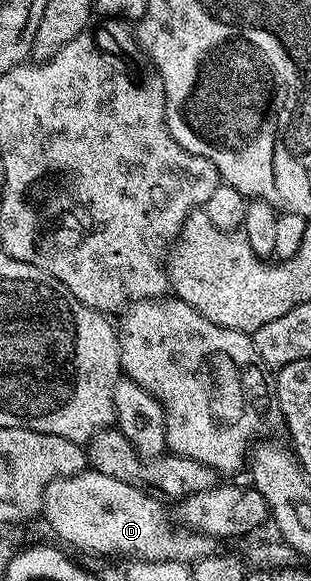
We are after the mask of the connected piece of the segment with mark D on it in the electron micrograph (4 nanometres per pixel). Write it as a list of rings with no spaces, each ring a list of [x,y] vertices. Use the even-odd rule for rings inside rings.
[[[84,471],[49,483],[43,496],[42,516],[47,517],[52,531],[61,540],[76,545],[83,553],[96,553],[99,557],[196,563],[216,552],[212,538],[180,527],[174,520],[171,522],[163,505],[160,498],[129,483],[121,483],[121,479]]]

